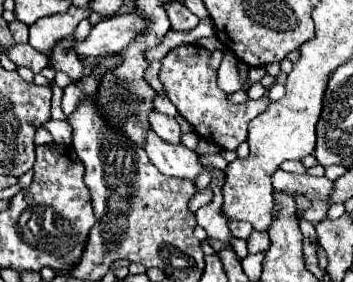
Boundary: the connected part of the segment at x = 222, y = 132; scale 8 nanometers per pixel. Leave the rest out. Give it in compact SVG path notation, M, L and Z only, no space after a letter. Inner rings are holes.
M193 43L179 45L163 57L159 79L167 91L167 97L177 107L179 115L183 115L189 121L189 125L195 133L199 133L199 137L203 137L209 143L215 143L217 147L235 151L239 143L247 139L247 123L261 115L271 105L271 99L269 95L263 95L261 101L249 99L241 105L231 103L227 93L217 85L217 71L211 69L209 57L211 53L205 47Z

